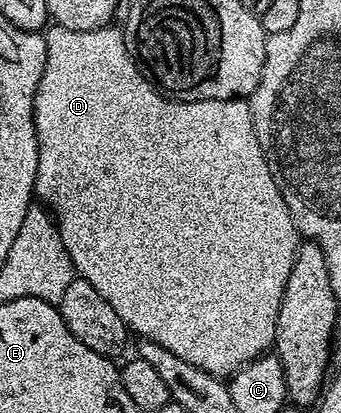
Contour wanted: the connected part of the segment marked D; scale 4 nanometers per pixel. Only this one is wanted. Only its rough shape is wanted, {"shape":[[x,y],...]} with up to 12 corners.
{"shape":[[52,24],[35,197],[136,338],[230,378],[301,244],[250,104]]}

